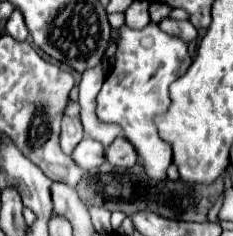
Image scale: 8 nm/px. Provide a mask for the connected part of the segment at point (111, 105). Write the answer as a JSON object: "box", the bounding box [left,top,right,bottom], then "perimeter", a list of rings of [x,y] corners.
{"box":[97,23,193,181],"perimeter":[[[149,23],[143,29],[131,29],[123,25],[119,29],[115,71],[109,73],[103,89],[97,95],[97,117],[103,123],[115,123],[123,129],[123,137],[135,147],[137,159],[147,177],[153,181],[167,179],[167,167],[171,165],[171,147],[161,141],[155,117],[165,115],[171,107],[169,85],[177,81],[193,63],[189,45],[177,37],[163,33],[157,23]]]}

